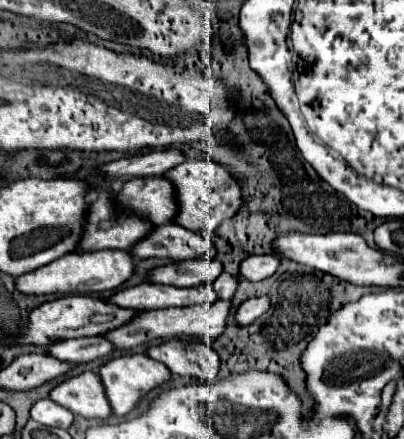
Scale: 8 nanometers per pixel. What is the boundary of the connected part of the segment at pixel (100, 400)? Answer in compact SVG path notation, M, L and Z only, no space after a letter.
M85 371L81 375L65 379L57 387L53 387L49 397L81 417L107 419L111 415L111 407L105 397L101 379L93 371Z

